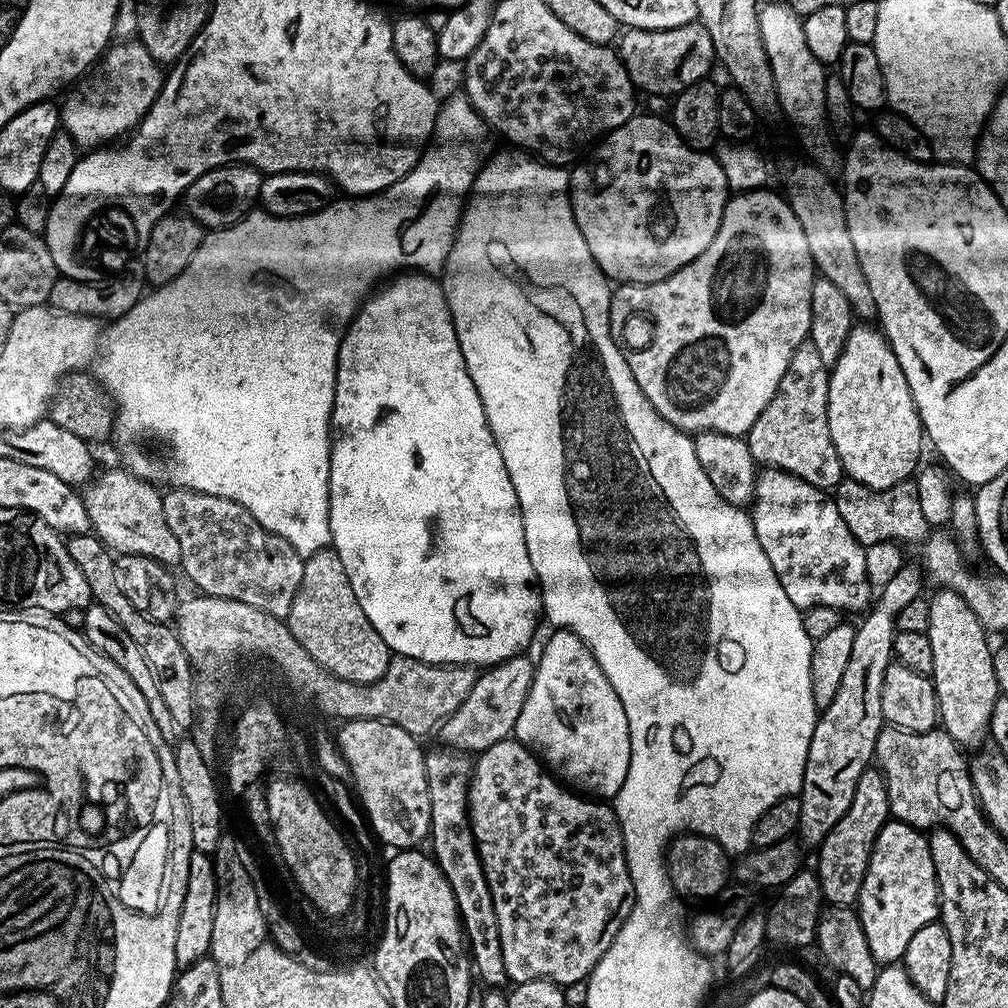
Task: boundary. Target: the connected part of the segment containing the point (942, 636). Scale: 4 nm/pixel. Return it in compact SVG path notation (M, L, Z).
M947 590L937 591L933 600L927 601L928 606L928 630L927 638L930 642L930 650L934 653L934 670L930 677L932 685L936 688L936 697L940 707L939 723L943 731L948 733L951 740L960 745L961 749L979 749L979 744L986 740L992 711L998 697L1001 695L1000 683L996 681L996 662L994 648L988 645L989 633L978 622L974 610L956 592Z

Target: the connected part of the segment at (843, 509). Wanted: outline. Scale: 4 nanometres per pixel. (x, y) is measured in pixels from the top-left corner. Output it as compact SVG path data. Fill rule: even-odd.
M845 478L834 489L834 499L838 514L842 514L842 522L846 522L856 541L865 546L920 540L930 532L930 526L918 502L915 483L905 482L895 484L892 488L881 489L868 488L857 480Z

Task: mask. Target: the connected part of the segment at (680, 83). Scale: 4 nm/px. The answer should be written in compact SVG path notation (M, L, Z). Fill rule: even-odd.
M699 14L687 16L674 24L658 28L633 28L627 34L629 36L624 40L622 55L624 65L628 67L628 72L637 85L645 84L648 88L679 90L685 88L690 82L694 82L698 77L705 75L709 71L708 67L714 62L717 63L718 60L712 31L704 17Z

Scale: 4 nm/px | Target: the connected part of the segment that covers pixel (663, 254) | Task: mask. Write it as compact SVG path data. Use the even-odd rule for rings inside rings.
M640 114L633 115L632 119L627 120L621 128L615 128L613 132L609 132L595 145L594 151L596 153L585 164L578 165L579 163L577 163L571 169L570 199L572 213L578 222L578 230L582 230L582 238L586 238L586 246L590 246L590 254L594 254L594 262L598 262L598 266L604 271L604 275L608 277L609 281L620 284L652 284L656 280L674 274L682 266L686 266L694 258L698 258L698 254L702 254L702 250L706 250L706 246L710 246L720 225L724 206L730 199L726 174L722 174L722 166L716 161L715 155L704 150L689 148L667 119L659 120L656 116L640 116Z

